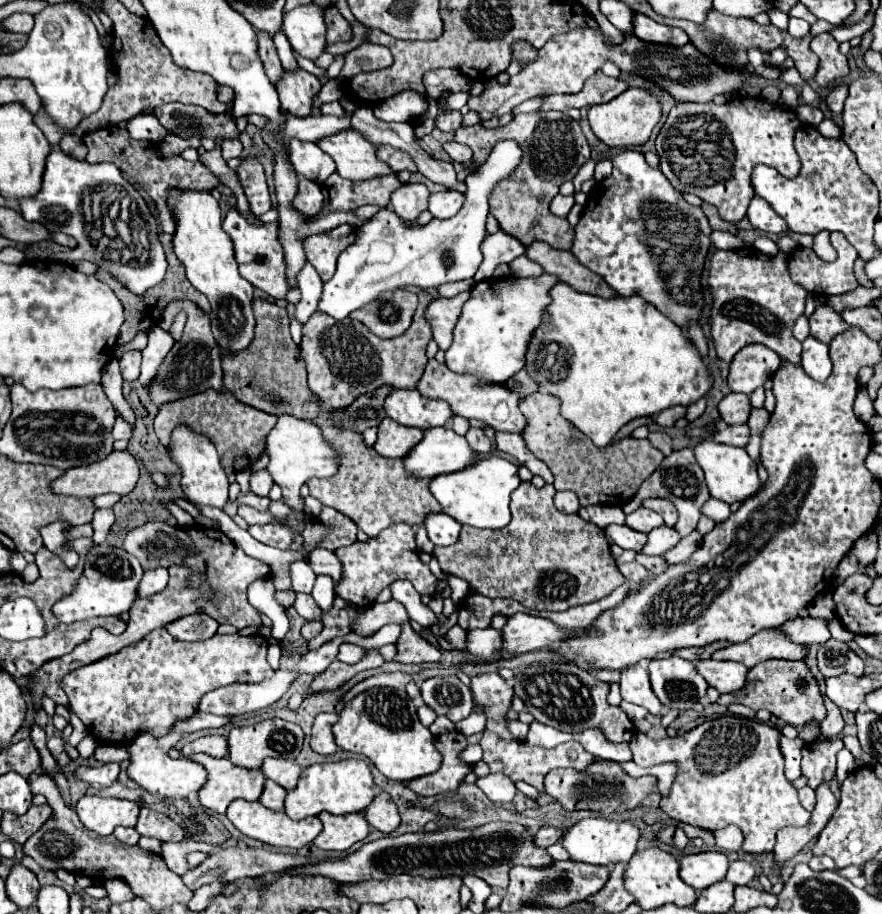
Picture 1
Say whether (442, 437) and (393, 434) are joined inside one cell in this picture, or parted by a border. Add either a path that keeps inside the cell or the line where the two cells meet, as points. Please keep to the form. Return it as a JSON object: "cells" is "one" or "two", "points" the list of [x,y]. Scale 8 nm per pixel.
{"cells":"two","points":[[402,459],[405,459],[405,457],[409,455],[410,450],[412,450],[412,448],[414,448],[416,444],[419,444],[424,439],[424,431]]}

